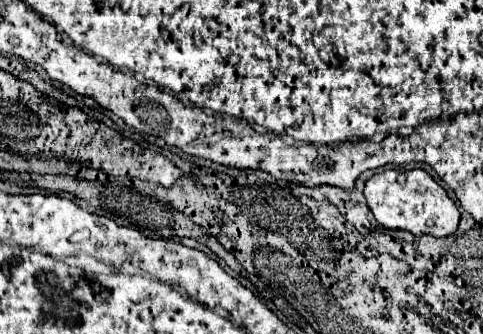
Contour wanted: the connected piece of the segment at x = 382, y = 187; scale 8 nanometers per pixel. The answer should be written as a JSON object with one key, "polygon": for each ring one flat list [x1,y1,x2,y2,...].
{"polygon":[[416,168,408,172,398,172,398,170,384,170,380,174,374,174,364,188,364,196,368,200,368,206,374,214,374,218,390,230,408,230,416,236,430,234,436,238,452,236,458,228,460,212,456,204,448,198,446,190,434,182,434,178]]}

